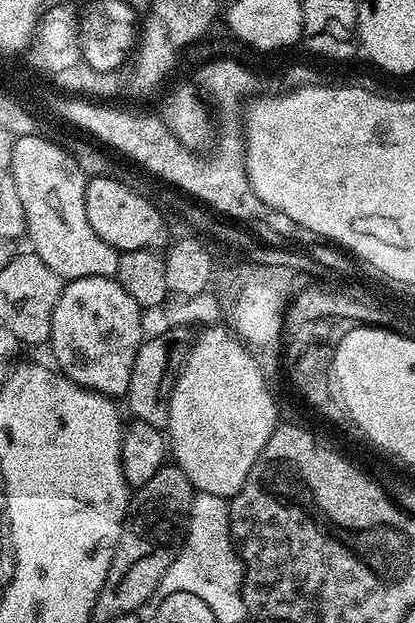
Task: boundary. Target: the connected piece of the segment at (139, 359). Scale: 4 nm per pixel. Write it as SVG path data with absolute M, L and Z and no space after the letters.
M187 325L168 326L164 328L161 334L145 337L143 344L138 348L138 356L134 356L134 368L130 372L130 384L126 401L128 401L128 410L132 413L131 417L138 422L154 424L154 428L164 430L168 424L170 416L170 396L176 383L176 377L180 374L180 368L188 356L189 349L194 341L193 331L188 331Z

